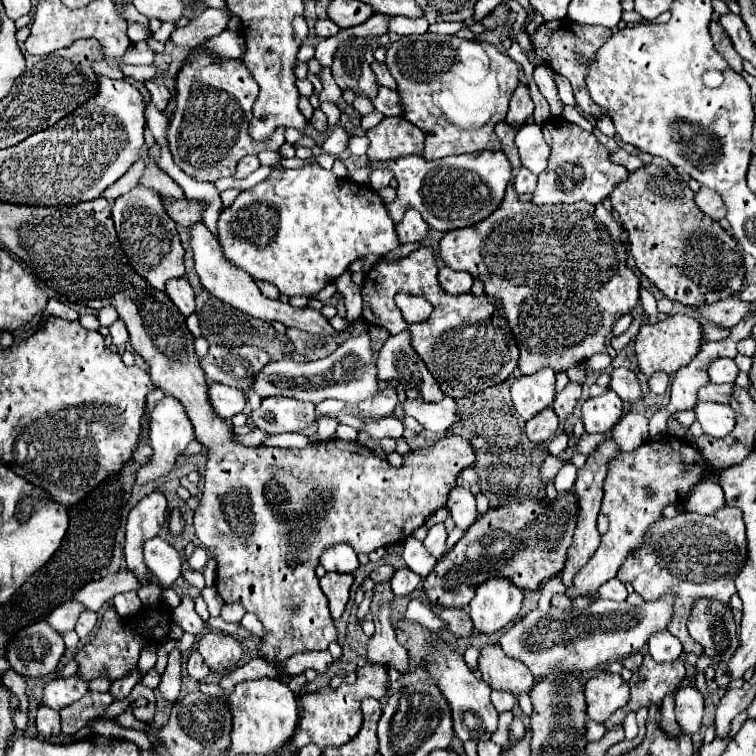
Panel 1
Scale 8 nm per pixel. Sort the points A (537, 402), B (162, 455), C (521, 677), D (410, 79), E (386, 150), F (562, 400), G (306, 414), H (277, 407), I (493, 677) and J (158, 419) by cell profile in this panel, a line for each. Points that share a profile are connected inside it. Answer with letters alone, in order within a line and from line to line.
A
B J
C I
D
E
F
G H

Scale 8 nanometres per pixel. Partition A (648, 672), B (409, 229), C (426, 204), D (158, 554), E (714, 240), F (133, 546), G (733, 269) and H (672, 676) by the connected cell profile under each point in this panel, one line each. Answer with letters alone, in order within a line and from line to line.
A H
B
C
D
E G
F

